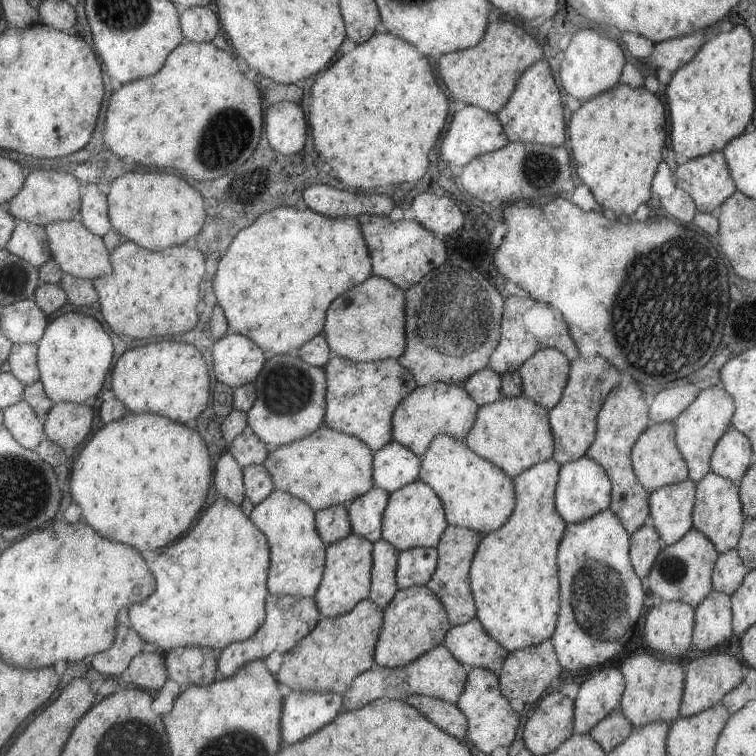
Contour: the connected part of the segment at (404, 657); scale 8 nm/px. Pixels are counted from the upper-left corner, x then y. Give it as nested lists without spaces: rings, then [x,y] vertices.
[[[426,585],[398,589],[393,600],[383,611],[383,626],[376,649],[376,663],[388,669],[409,665],[428,650],[443,645],[445,635],[451,626],[442,601]]]

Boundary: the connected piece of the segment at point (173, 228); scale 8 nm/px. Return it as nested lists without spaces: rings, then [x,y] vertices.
[[[127,172],[111,182],[108,194],[112,228],[150,251],[183,245],[207,225],[206,198],[187,180],[161,173]]]

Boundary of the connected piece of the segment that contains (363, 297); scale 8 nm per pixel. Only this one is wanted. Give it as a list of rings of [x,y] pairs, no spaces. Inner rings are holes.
[[[371,275],[362,285],[338,296],[331,304],[323,334],[332,351],[358,363],[399,358],[406,352],[405,291],[386,278]]]

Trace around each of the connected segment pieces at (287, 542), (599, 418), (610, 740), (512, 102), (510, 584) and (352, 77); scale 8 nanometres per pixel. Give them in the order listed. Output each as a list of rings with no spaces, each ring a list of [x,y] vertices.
[[[275,488],[265,501],[254,505],[250,517],[270,542],[270,594],[314,598],[326,573],[328,547],[318,531],[316,510],[301,497]]]
[[[631,382],[625,388],[612,388],[604,398],[596,414],[595,440],[588,446],[584,456],[603,468],[610,480],[609,510],[619,519],[627,534],[635,532],[641,525],[647,524],[648,492],[639,484],[633,474],[630,452],[635,439],[648,427],[648,406],[644,394]]]
[[[618,710],[611,712],[604,719],[601,719],[588,732],[589,736],[607,754],[610,753],[621,741],[625,740],[633,732],[633,726]]]
[[[545,58],[528,66],[517,79],[507,102],[494,114],[509,141],[559,147],[565,140],[563,102]]]
[[[551,458],[535,463],[512,478],[515,506],[501,528],[480,537],[470,562],[468,583],[476,606],[475,617],[481,623],[483,630],[507,652],[535,646],[542,640],[550,639],[558,619],[560,600],[556,552],[567,525],[557,514],[554,505],[559,469],[560,465]]]
[[[389,32],[383,34],[375,34],[369,42],[357,46],[352,51],[343,54],[343,58],[339,58],[333,66],[327,68],[327,72],[321,74],[321,78],[315,82],[313,92],[310,99],[310,113],[308,120],[312,128],[311,137],[313,138],[314,146],[317,152],[323,154],[328,164],[331,166],[332,174],[339,180],[343,181],[347,186],[351,186],[359,192],[372,192],[379,186],[387,186],[387,184],[401,184],[401,182],[415,182],[419,180],[425,170],[427,170],[427,150],[431,150],[437,144],[437,136],[443,130],[445,124],[445,116],[447,116],[447,104],[449,104],[449,95],[447,92],[441,92],[441,88],[437,86],[433,72],[429,68],[429,62],[425,55],[421,56],[421,52],[417,47],[408,43],[402,38],[397,38]]]

